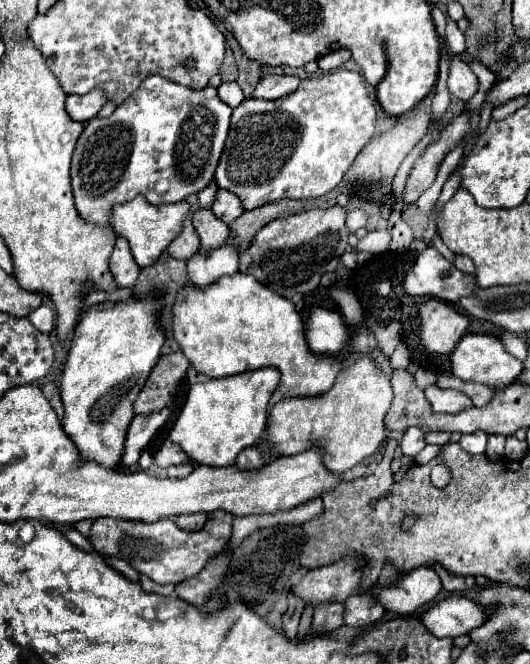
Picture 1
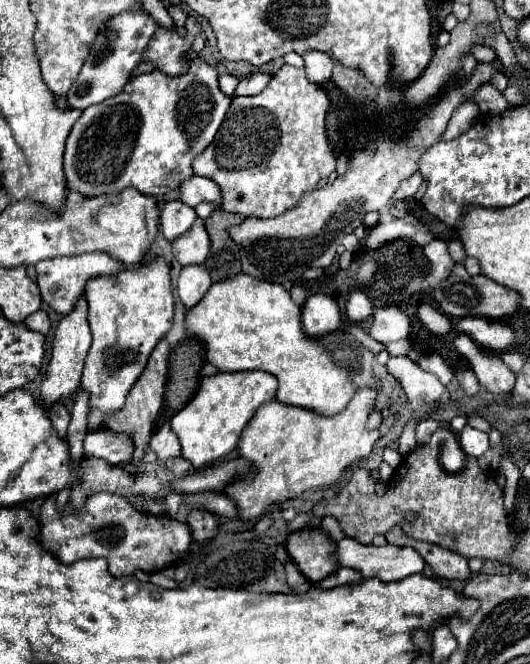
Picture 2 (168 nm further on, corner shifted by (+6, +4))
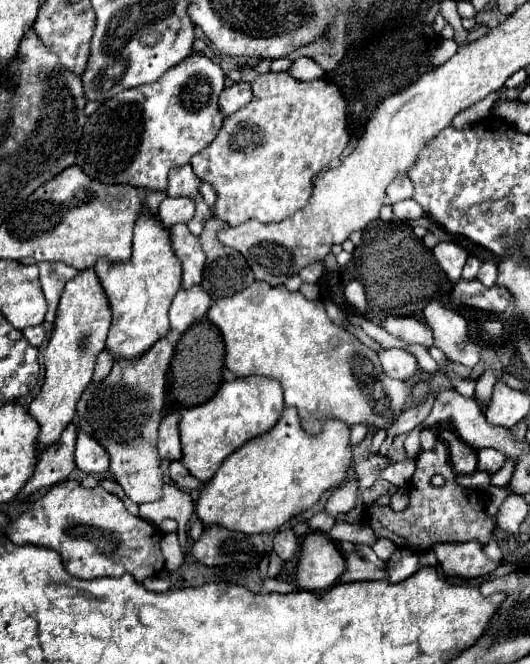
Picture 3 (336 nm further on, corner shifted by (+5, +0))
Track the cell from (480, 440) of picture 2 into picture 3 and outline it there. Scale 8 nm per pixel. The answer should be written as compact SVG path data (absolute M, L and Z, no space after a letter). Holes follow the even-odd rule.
M478 449L476 457L478 457L478 471L488 471L488 473L496 473L506 461L506 457L496 449Z

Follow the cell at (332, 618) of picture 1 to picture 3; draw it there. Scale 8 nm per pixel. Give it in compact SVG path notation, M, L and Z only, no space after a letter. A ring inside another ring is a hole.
M356 545L356 551L352 555L346 555L346 571L340 577L340 583L376 581L384 577L384 561L380 561L368 545ZM362 557L370 557L370 561L364 561Z

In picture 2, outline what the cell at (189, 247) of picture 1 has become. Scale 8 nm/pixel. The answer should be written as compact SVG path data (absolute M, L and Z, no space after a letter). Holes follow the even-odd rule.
M167 201L163 211L161 211L161 217L159 217L159 223L161 223L161 231L163 235L173 241L175 237L183 235L191 223L197 219L195 215L195 209L189 207L189 205L183 205L181 201Z

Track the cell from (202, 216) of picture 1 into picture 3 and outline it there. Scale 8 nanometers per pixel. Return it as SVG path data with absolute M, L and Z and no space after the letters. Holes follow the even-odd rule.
M176 225L170 229L172 251L182 263L182 287L192 287L202 281L202 269L206 263L204 251L196 235L188 231L186 225Z

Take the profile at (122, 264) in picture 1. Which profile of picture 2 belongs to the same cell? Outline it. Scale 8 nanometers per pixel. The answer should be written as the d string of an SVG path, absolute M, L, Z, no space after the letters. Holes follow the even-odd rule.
M83 253L83 255L75 255L75 257L55 257L55 259L45 259L39 261L35 265L37 269L37 285L41 289L41 299L43 303L47 303L53 311L67 315L75 301L79 299L79 295L85 289L87 279L97 277L97 275L111 275L117 273L119 269L123 269L125 265L119 265L115 261L111 261L111 257L107 257L107 253Z

